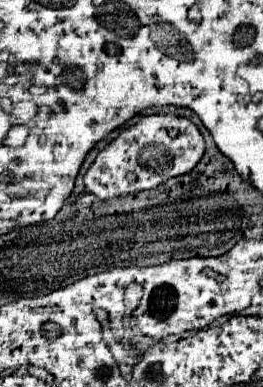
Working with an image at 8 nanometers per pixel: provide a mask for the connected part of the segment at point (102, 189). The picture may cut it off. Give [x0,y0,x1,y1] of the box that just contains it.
[84,114,204,200]

